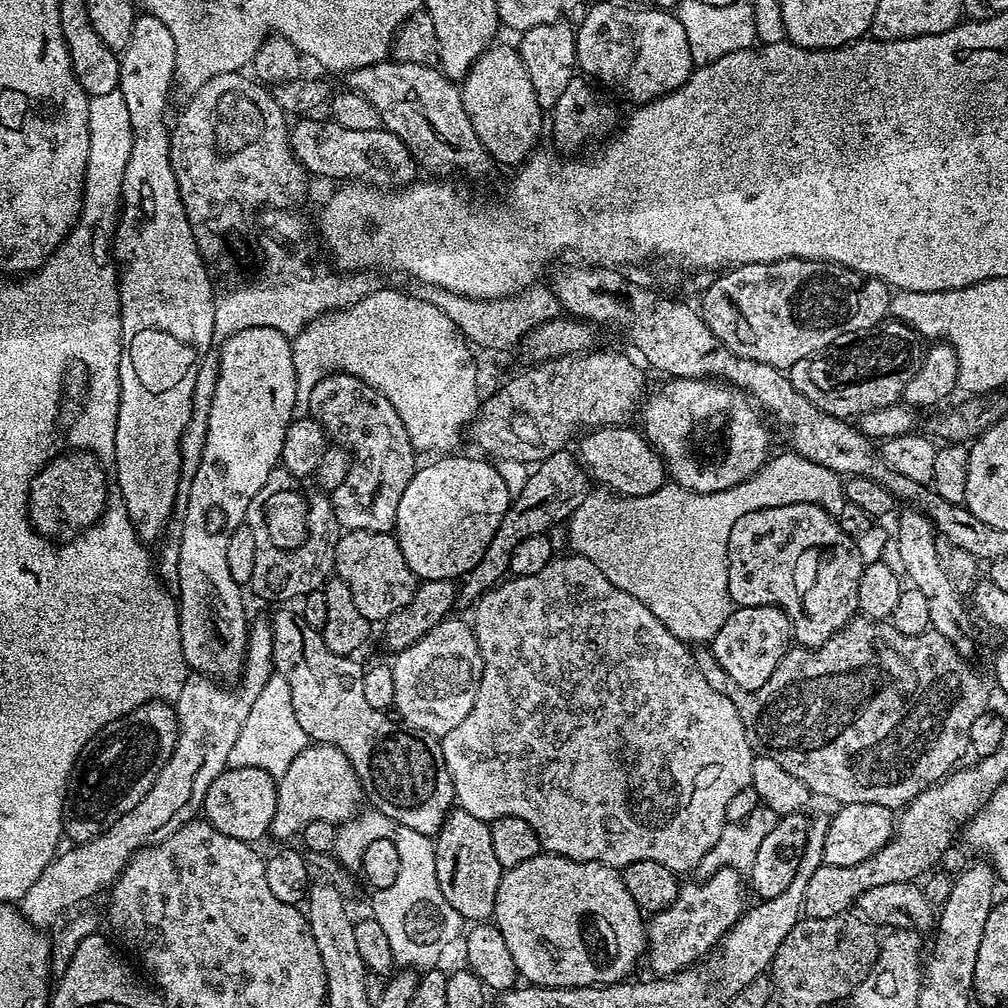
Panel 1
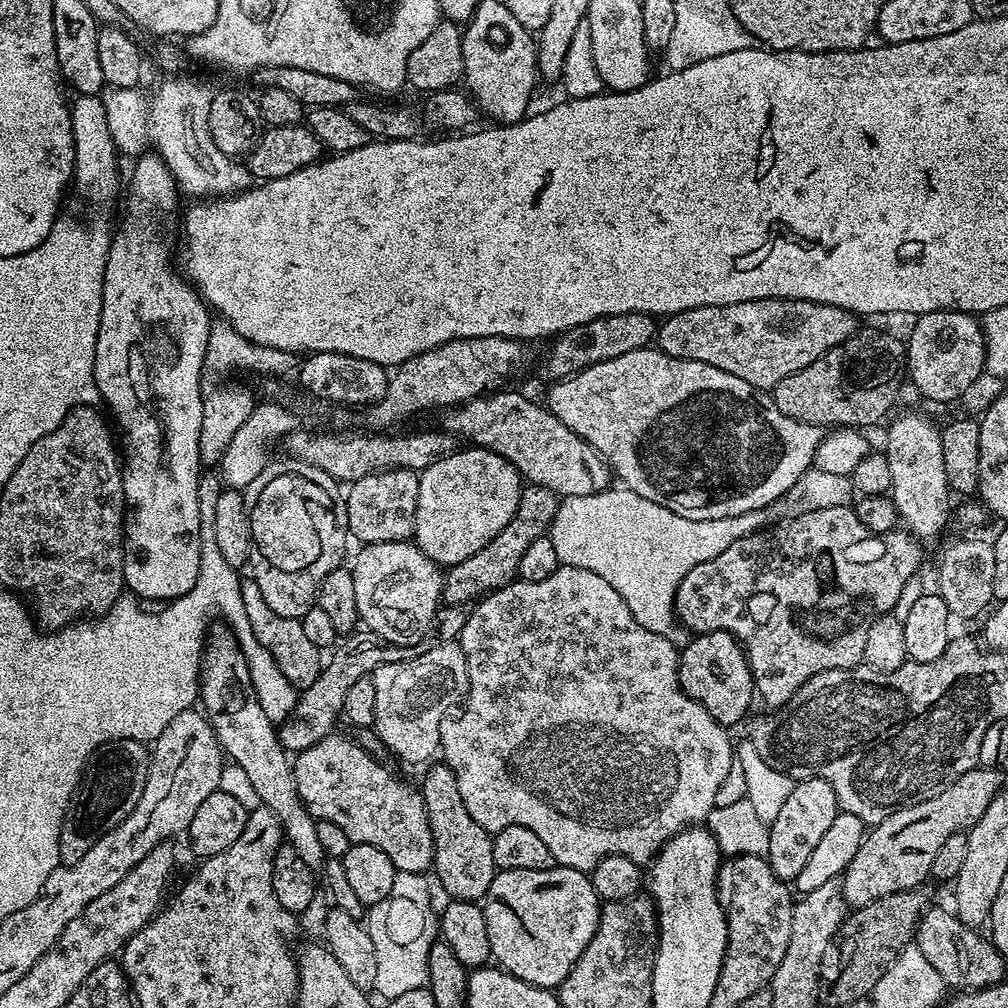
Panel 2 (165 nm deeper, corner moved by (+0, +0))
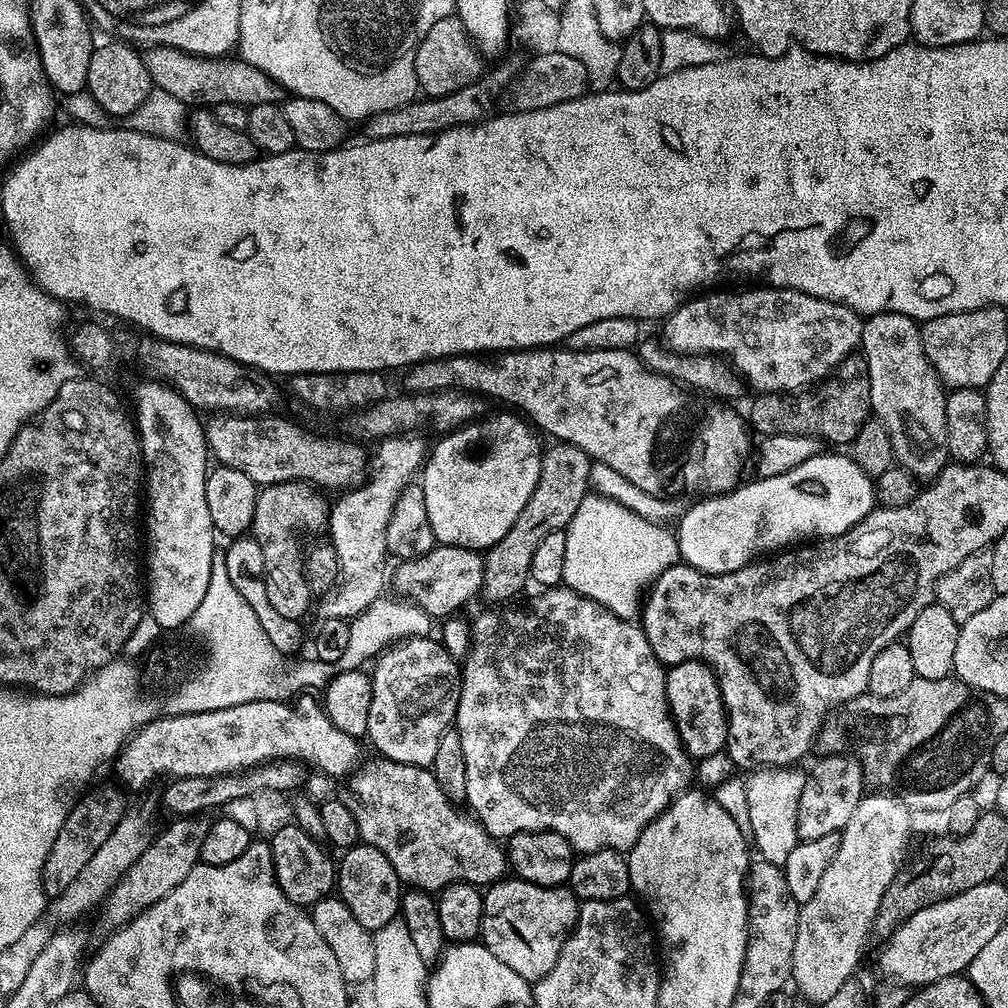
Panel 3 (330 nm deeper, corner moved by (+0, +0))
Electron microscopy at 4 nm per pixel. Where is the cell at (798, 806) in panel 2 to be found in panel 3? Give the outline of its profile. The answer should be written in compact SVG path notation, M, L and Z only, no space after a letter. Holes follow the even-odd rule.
M828 754L809 771L804 778L802 794L796 811L796 836L799 841L813 840L823 835L839 832L849 822L864 795L859 763L844 754Z

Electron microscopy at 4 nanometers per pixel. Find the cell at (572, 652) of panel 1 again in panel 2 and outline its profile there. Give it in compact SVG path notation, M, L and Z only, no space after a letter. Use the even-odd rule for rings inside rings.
M561 564L558 570L554 570L554 574L550 574L550 578L542 578L542 582L526 582L517 578L512 583L505 584L503 588L489 592L469 611L468 621L466 626L462 626L458 643L468 667L468 695L459 709L460 716L453 715L451 718L445 718L442 722L440 752L443 763L447 764L450 770L454 770L454 778L458 778L458 790L462 793L462 802L466 802L466 810L470 810L470 818L474 818L474 822L478 822L478 826L482 826L482 830L486 830L489 834L495 834L506 826L526 826L530 830L534 830L534 834L538 834L538 838L542 838L542 842L546 842L546 846L550 846L550 854L554 854L559 867L573 868L579 872L591 874L598 866L598 862L602 862L602 858L614 854L622 854L634 861L635 864L647 865L655 860L666 841L674 839L685 828L700 826L707 821L708 815L716 807L715 799L718 788L729 783L731 776L728 775L734 772L734 740L728 737L729 729L717 722L714 714L710 714L710 710L704 704L700 704L684 692L684 688L680 684L680 652L676 645L668 641L662 634L654 634L654 630L646 630L646 626L639 624L634 618L634 614L630 614L630 606L626 606L622 594L618 594L618 590L614 590L614 586L610 586L610 582L606 582L606 578L598 578L598 574L594 574L594 570L586 570L569 564Z

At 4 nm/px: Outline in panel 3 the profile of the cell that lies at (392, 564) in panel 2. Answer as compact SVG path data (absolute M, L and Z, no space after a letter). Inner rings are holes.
M449 544L434 546L426 554L413 560L400 560L396 573L391 573L390 584L401 597L415 603L431 618L448 618L456 612L472 595L477 595L484 574L484 558L477 549L455 548Z

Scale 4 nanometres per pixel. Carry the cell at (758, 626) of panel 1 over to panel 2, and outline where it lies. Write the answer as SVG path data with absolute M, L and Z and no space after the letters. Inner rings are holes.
M702 632L689 639L680 652L680 684L686 695L704 704L710 714L714 714L716 721L725 726L738 723L747 714L752 700L754 704L756 684L752 681L752 667L748 664L748 655L744 653L744 647L739 640L728 632Z

